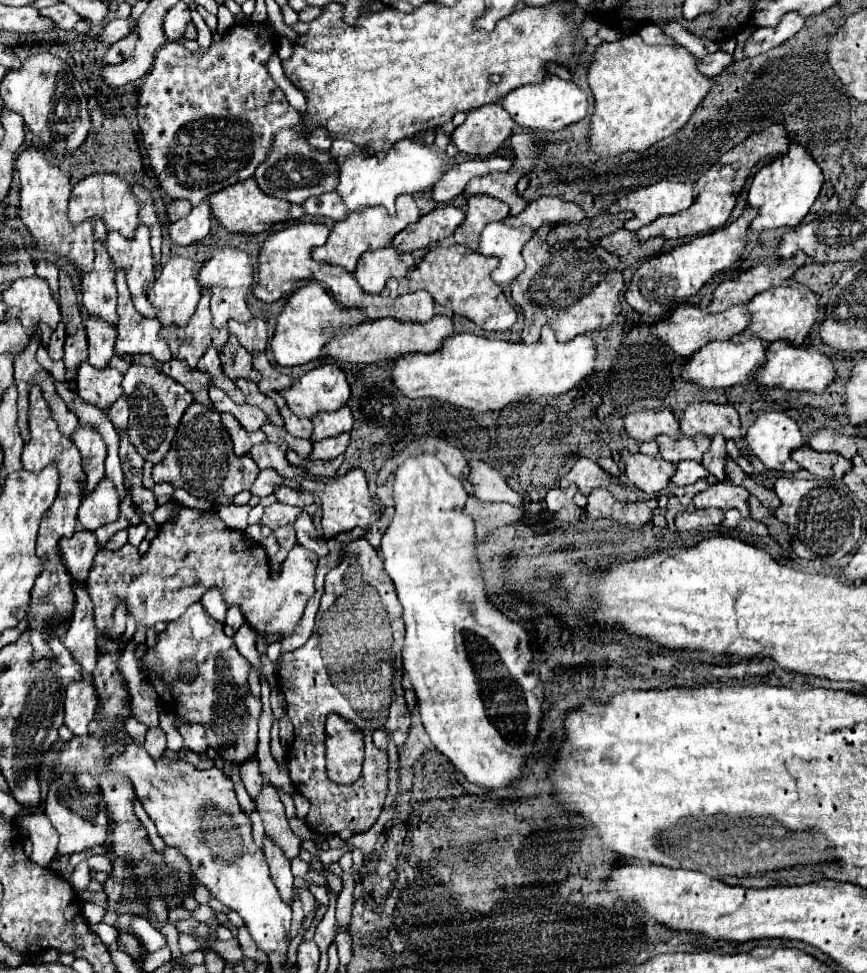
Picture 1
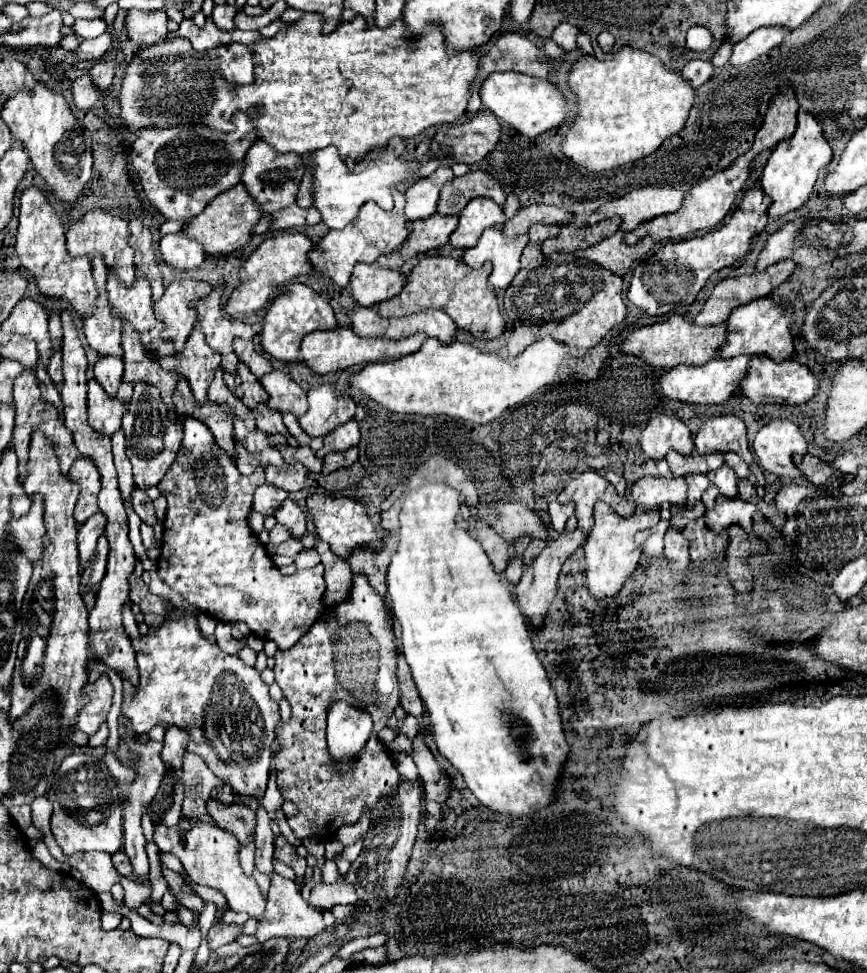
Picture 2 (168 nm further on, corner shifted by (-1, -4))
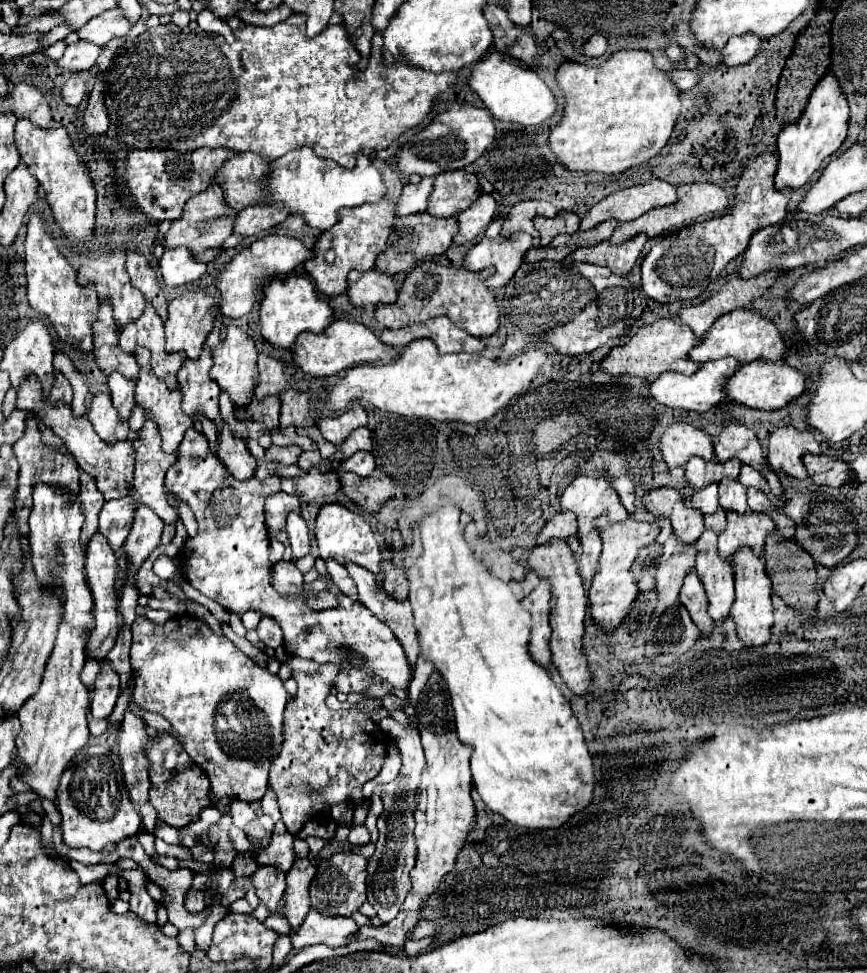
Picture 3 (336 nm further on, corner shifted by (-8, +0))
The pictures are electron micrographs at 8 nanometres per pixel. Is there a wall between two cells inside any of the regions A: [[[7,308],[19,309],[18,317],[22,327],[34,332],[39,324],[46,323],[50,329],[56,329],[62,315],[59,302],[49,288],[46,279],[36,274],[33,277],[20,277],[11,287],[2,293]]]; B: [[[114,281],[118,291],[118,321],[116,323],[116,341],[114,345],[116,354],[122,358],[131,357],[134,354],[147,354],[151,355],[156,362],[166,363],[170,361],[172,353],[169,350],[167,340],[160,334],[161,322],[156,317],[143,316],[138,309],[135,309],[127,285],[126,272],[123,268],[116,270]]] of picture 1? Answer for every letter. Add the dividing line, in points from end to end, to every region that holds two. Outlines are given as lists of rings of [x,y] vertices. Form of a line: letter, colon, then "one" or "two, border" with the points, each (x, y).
A: one
B: one

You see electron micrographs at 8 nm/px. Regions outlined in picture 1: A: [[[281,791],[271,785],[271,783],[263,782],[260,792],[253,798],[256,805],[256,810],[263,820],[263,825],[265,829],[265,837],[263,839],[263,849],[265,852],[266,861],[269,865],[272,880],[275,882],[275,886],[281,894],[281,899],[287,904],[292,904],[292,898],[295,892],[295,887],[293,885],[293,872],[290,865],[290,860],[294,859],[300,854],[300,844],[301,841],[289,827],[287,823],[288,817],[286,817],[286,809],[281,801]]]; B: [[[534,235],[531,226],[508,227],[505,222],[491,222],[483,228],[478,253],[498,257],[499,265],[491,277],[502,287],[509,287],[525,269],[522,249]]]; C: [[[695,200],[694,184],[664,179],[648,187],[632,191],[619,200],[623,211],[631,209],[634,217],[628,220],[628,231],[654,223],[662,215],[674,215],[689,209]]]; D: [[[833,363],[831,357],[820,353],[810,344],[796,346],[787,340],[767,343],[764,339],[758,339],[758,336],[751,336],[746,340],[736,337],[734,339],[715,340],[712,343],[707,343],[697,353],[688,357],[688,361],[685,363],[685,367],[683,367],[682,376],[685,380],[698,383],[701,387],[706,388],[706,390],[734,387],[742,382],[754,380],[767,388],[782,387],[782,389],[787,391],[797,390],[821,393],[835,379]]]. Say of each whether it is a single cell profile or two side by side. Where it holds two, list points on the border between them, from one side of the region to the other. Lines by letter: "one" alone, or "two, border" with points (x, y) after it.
A: two, border (266, 834), (270, 836), (290, 859)
B: one
C: one
D: two, border (767, 343), (766, 363), (757, 372), (754, 380)

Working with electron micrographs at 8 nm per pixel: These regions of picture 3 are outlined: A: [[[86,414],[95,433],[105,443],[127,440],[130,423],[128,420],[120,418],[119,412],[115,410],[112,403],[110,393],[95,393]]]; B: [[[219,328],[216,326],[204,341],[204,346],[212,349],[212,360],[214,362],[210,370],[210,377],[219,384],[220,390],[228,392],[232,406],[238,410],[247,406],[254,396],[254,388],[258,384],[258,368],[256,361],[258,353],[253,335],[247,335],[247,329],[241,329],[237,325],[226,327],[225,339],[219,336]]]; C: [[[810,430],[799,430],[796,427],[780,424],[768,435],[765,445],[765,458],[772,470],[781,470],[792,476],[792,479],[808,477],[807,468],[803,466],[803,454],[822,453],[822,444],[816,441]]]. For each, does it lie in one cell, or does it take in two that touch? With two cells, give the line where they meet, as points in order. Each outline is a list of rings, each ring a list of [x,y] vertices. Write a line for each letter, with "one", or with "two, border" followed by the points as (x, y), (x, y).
A: one
B: one
C: one

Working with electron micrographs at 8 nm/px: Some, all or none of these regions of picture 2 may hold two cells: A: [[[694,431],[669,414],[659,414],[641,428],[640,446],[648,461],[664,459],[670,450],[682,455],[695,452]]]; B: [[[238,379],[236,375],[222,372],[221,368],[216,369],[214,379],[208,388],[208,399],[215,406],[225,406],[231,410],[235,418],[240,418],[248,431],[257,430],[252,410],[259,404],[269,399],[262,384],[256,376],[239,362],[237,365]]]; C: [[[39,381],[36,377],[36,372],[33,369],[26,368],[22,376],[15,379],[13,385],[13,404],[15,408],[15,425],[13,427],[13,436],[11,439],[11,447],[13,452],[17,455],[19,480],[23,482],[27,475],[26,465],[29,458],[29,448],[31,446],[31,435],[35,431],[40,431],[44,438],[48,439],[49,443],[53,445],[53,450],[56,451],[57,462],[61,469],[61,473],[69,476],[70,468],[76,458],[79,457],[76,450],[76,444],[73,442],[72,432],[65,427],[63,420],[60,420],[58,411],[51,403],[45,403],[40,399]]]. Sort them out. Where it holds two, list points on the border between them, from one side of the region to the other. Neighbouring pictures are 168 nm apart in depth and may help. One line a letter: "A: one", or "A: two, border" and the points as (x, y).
A: one
B: two, border (225, 372), (223, 375), (224, 384), (251, 410)
C: one

